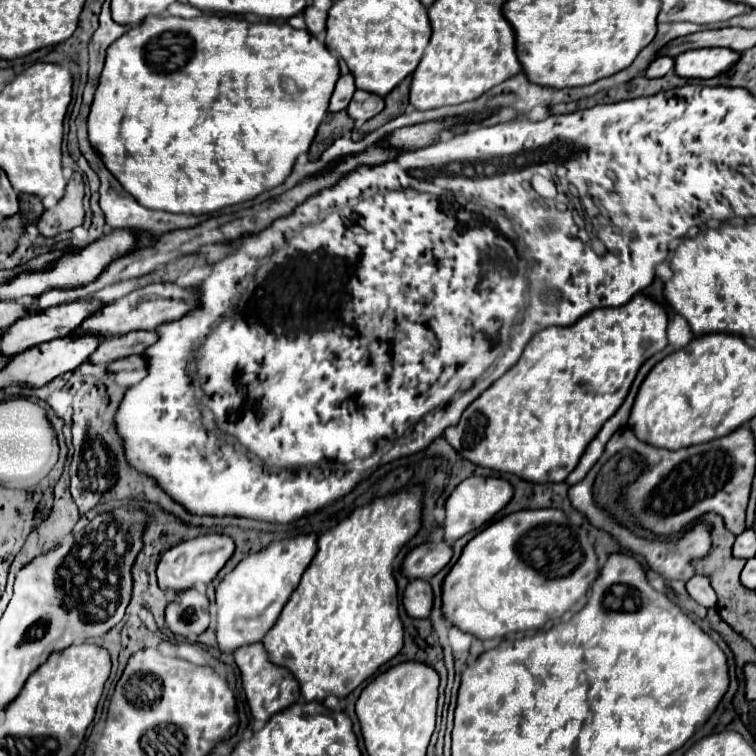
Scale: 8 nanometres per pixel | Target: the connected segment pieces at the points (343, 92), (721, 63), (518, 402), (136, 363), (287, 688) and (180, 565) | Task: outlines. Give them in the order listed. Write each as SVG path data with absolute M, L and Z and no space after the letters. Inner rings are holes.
M343 74L339 80L337 80L337 86L335 86L335 92L331 96L331 104L329 104L329 112L341 112L349 106L349 100L353 98L353 92L355 92L355 82L353 82L353 74Z
M699 48L683 52L675 58L675 72L683 78L713 78L731 68L741 58L729 48Z
M637 294L619 308L599 308L571 326L553 326L537 332L525 346L519 362L473 400L455 426L445 430L447 442L461 458L473 464L511 472L531 482L563 482L605 420L623 404L641 364L667 346L667 320L667 310L659 302Z
M127 356L127 358L115 360L113 364L107 364L107 370L109 370L109 372L137 370L137 368L147 368L147 358L145 358L145 356Z
M263 642L247 644L245 648L237 648L237 652L233 652L233 656L235 656L235 664L241 670L241 682L243 682L245 694L247 694L251 714L257 720L267 722L275 712L281 712L299 700L301 690L297 688L297 680L293 680L293 676L289 676L289 672L285 672L285 668L277 668L277 664L273 664L269 660L269 654L265 652Z
M205 534L205 536L185 540L163 554L157 568L159 586L179 592L179 590L193 588L197 584L209 584L217 576L217 572L227 564L227 560L233 556L233 552L235 552L235 542L225 534Z

